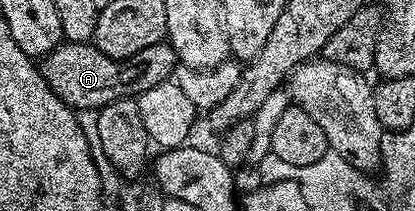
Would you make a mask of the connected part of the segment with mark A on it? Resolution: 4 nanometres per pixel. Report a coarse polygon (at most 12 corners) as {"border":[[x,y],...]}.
{"border":[[168,40],[127,59],[65,41],[39,68],[70,109],[137,99],[174,76]]}

